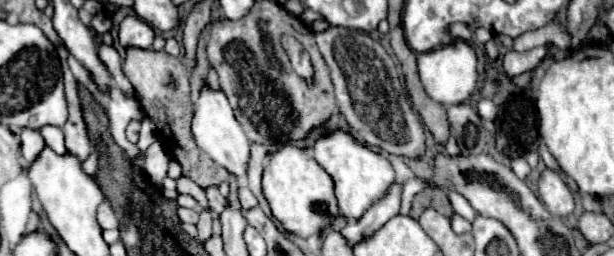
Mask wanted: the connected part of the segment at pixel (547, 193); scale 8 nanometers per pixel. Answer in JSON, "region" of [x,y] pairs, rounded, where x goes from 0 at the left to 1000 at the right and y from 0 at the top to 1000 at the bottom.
{"region":[[[889,656],[876,703],[876,750],[879,750],[879,781],[889,797],[889,813],[899,836],[906,836],[912,852],[922,852],[925,836],[932,836],[935,758],[919,719],[919,703],[912,695],[909,672]]]}

